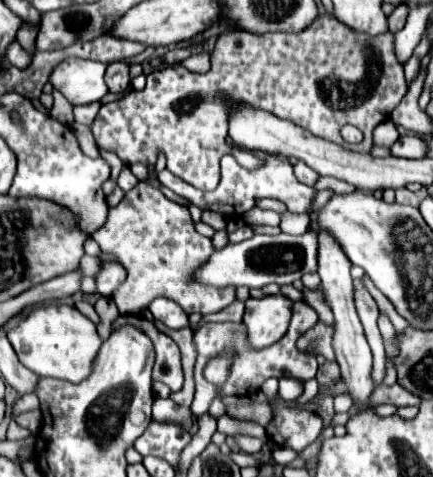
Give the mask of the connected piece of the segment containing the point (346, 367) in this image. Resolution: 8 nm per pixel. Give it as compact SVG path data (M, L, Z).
M319 232L319 270L317 272L321 276L325 296L331 304L333 316L335 316L333 348L337 354L337 362L339 362L343 378L347 380L347 386L351 390L351 398L367 400L371 390L375 388L375 384L371 380L371 348L367 344L363 326L359 322L359 316L357 316L357 310L353 304L353 282L349 276L349 268L351 268L351 262L347 260L347 256L339 248L339 244L335 244L335 240L331 240L331 236L327 232Z

